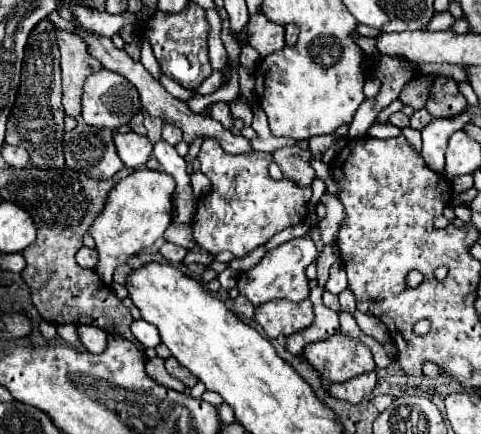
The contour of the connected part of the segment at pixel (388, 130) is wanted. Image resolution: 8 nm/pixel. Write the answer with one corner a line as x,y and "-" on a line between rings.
374,123
368,129
368,135
376,137
376,139
390,139
390,137
398,137
400,129
394,127
394,125
390,125
390,123

